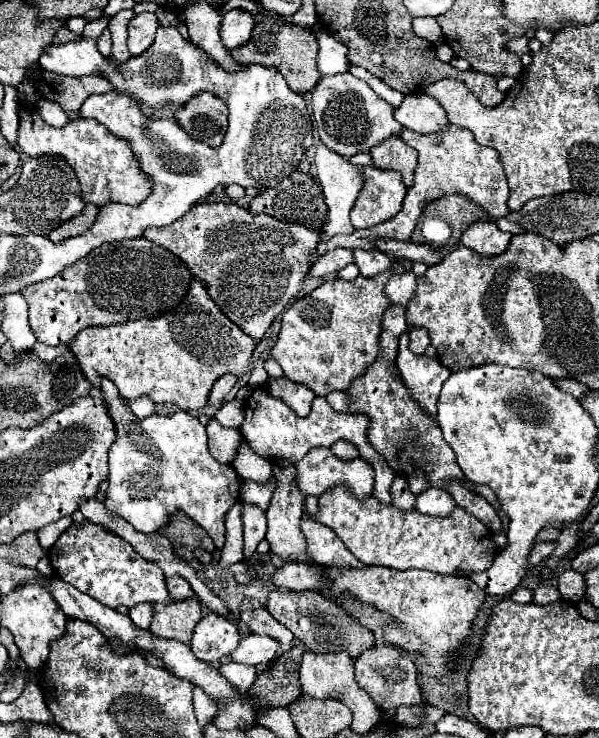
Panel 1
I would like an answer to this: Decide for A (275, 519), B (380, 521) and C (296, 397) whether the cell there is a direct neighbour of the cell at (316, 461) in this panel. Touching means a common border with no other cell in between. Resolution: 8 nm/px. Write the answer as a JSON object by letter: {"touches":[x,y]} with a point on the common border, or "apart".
{"A":{"touches":[296,482]},"B":{"touches":[349,489]},"C":"apart"}

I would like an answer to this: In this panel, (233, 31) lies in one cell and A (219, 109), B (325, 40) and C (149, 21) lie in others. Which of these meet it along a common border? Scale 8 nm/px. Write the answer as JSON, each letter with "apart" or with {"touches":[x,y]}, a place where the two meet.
{"A":"apart","B":"apart","C":"apart"}

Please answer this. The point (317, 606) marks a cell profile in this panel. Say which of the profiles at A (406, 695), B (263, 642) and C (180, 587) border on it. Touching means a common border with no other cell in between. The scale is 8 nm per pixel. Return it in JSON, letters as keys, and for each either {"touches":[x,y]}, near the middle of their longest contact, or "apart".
{"A":{"touches":[365,651]},"B":"apart","C":"apart"}

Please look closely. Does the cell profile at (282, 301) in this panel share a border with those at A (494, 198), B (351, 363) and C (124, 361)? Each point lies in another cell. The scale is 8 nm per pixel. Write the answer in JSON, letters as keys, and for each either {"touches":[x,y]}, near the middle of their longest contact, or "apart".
{"A":{"touches":[314,250]},"B":{"touches":[288,305]},"C":{"touches":[223,312]}}

